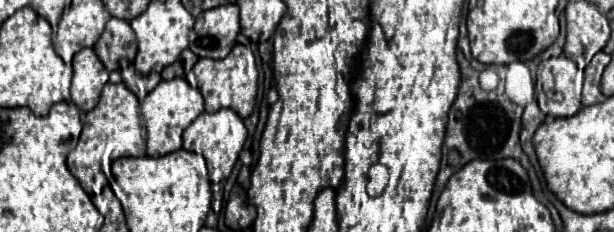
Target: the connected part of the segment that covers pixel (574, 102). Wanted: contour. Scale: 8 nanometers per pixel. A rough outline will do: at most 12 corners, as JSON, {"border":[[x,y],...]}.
{"border":[[567,56],[549,58],[543,66],[555,76],[555,94],[547,114],[573,116],[582,107],[584,76],[576,76]]}

